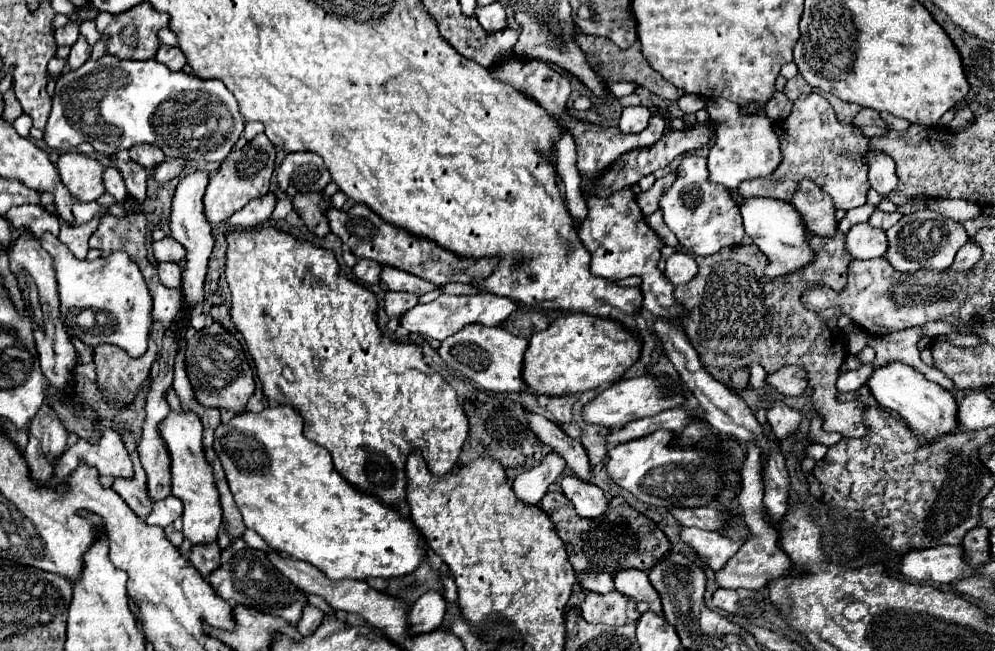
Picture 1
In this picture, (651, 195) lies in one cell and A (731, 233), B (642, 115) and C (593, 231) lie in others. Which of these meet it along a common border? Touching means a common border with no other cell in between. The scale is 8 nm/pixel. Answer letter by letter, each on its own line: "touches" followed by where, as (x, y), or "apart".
A: touches (665, 191)
B: apart
C: touches (640, 208)

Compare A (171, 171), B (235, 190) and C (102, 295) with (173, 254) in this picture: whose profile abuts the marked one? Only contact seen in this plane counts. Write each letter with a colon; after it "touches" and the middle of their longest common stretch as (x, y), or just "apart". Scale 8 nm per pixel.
A: apart
B: apart
C: apart

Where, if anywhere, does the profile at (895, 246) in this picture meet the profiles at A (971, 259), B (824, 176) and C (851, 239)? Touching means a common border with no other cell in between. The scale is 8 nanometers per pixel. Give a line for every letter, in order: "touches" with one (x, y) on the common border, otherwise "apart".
A: touches (957, 251)
B: apart
C: touches (887, 243)

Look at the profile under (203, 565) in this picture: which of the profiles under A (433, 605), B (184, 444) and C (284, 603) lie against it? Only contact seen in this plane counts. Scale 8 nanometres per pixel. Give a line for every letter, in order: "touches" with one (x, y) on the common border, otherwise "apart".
A: apart
B: touches (204, 543)
C: touches (217, 564)

